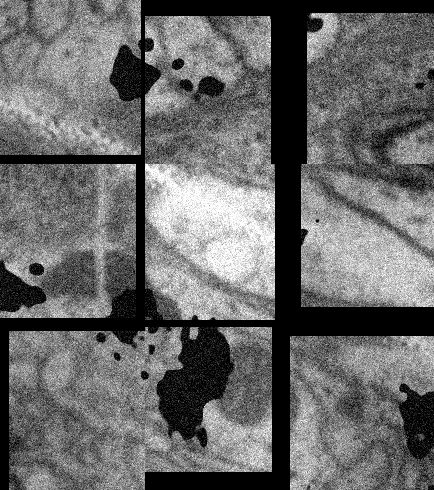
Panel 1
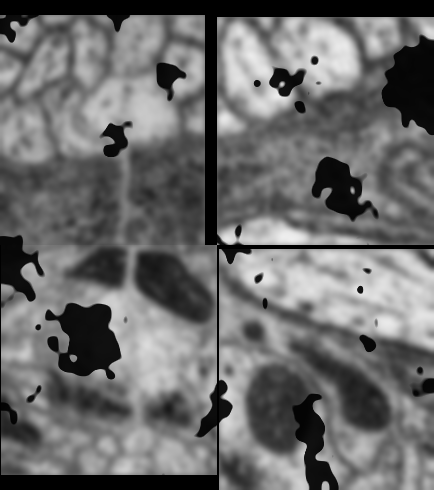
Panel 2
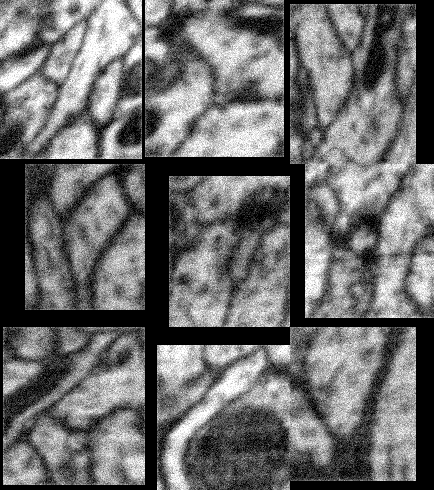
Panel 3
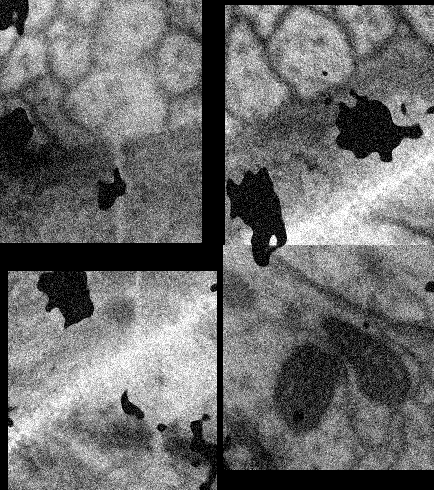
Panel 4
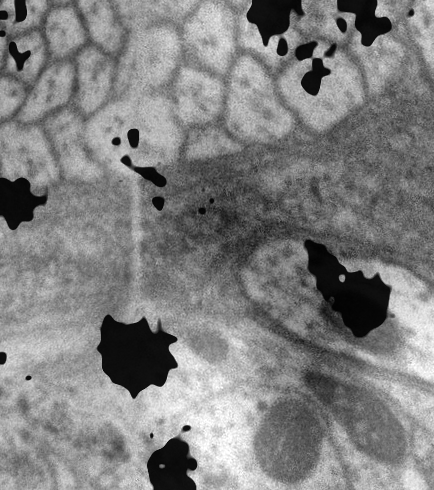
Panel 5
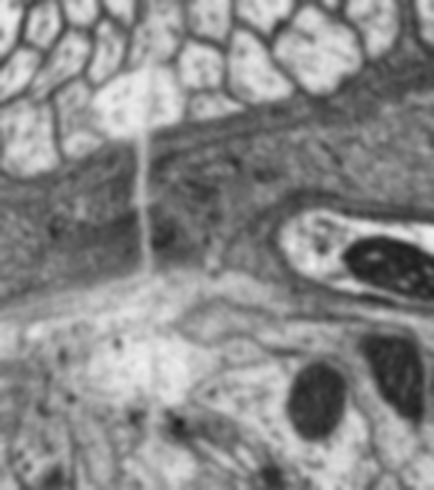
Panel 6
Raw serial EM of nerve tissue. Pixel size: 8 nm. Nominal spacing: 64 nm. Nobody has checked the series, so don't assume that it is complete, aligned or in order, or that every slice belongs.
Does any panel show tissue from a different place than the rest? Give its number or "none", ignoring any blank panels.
3

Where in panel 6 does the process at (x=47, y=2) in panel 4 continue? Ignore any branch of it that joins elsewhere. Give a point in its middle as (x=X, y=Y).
(x=80, y=2)

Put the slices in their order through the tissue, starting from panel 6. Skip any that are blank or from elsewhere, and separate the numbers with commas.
6, 5, 4, 2, 1

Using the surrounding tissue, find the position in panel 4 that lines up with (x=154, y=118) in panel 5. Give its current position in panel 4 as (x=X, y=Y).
(x=135, y=94)

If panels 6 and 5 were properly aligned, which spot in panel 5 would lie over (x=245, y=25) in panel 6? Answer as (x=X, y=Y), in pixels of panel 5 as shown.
(x=244, y=64)

